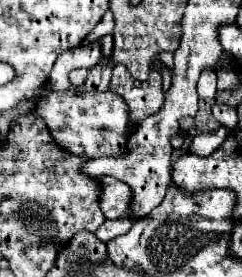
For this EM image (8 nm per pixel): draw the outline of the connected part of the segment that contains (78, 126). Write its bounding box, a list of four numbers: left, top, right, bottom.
[37,90,129,158]

